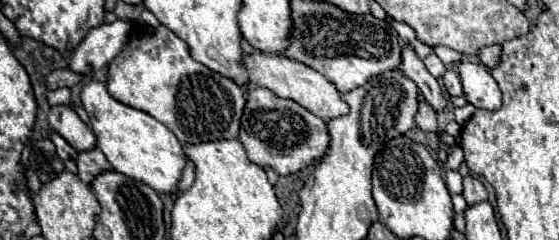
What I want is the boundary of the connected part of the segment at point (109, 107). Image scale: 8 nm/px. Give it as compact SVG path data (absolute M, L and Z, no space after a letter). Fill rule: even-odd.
M88 81L82 87L80 99L90 117L90 127L96 135L96 147L106 155L112 169L136 181L144 181L158 193L176 191L176 183L180 181L182 169L186 165L186 155L180 141L168 127L164 127L152 115L110 97L106 81Z

